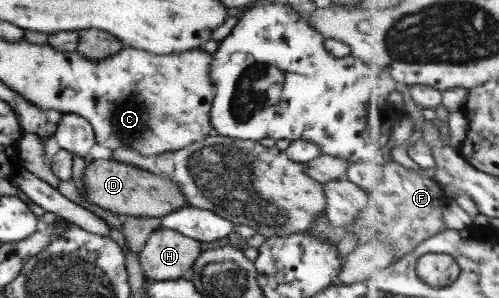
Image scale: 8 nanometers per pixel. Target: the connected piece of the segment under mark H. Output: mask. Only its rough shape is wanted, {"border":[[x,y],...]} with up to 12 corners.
{"border":[[161,227],[138,253],[146,280],[184,278],[203,248]]}

